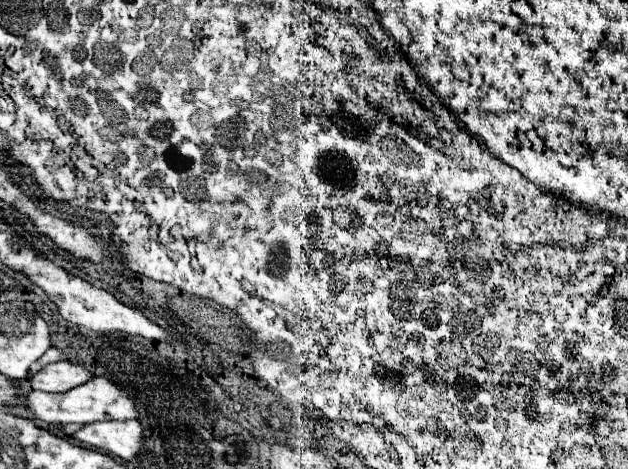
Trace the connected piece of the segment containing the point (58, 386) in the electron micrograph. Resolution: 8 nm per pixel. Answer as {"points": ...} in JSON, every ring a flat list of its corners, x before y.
{"points":[[58,361,50,363,44,369,40,369,32,377,32,389,50,391,50,393,64,393,64,389,74,389,86,381,90,381,94,375,92,371,82,363,72,361]]}

